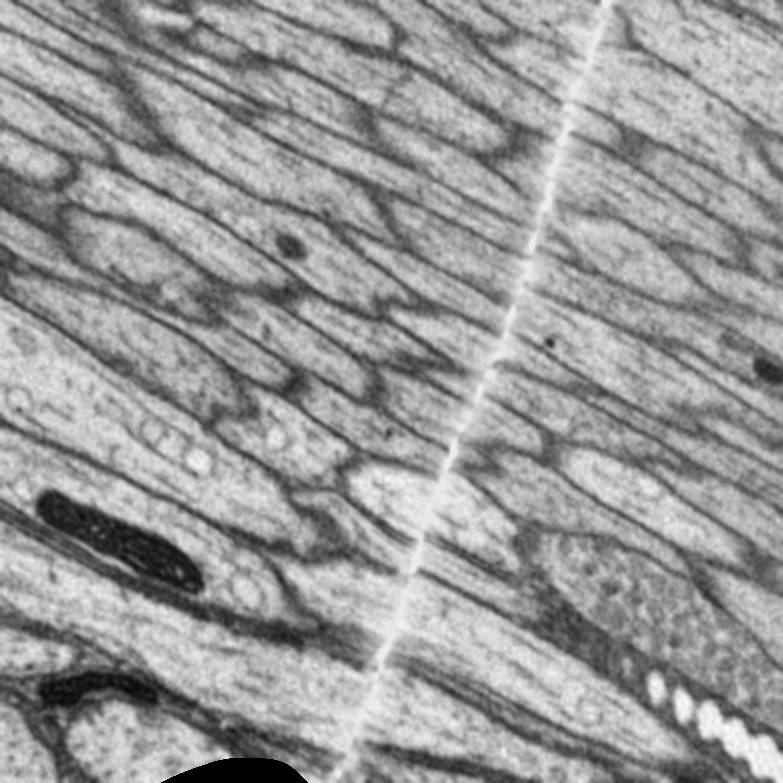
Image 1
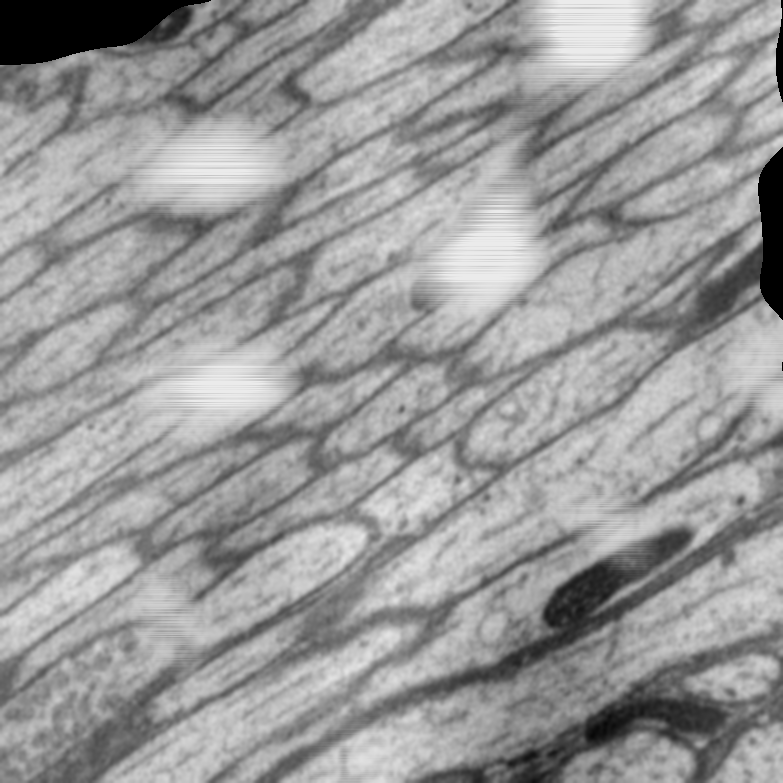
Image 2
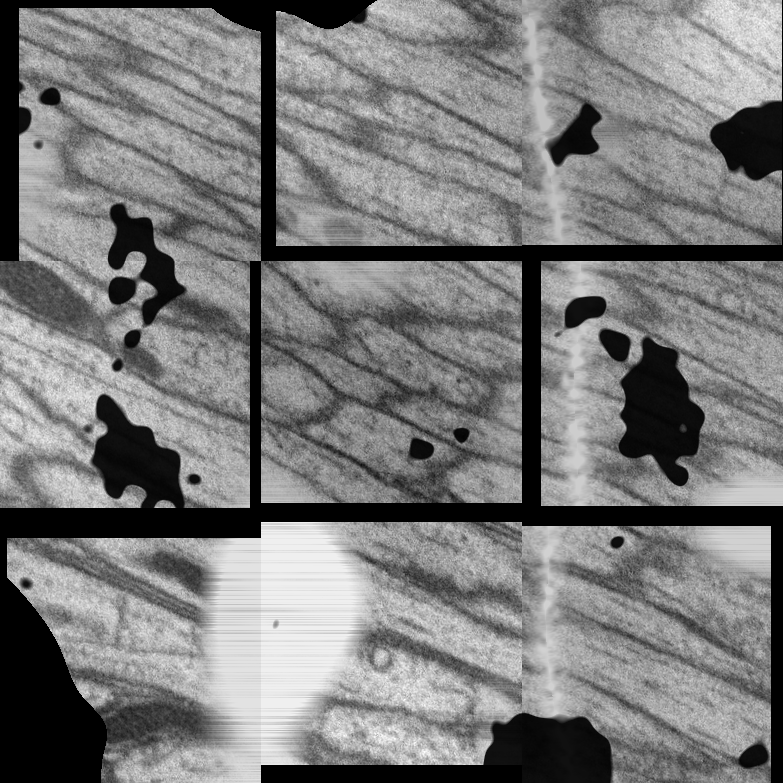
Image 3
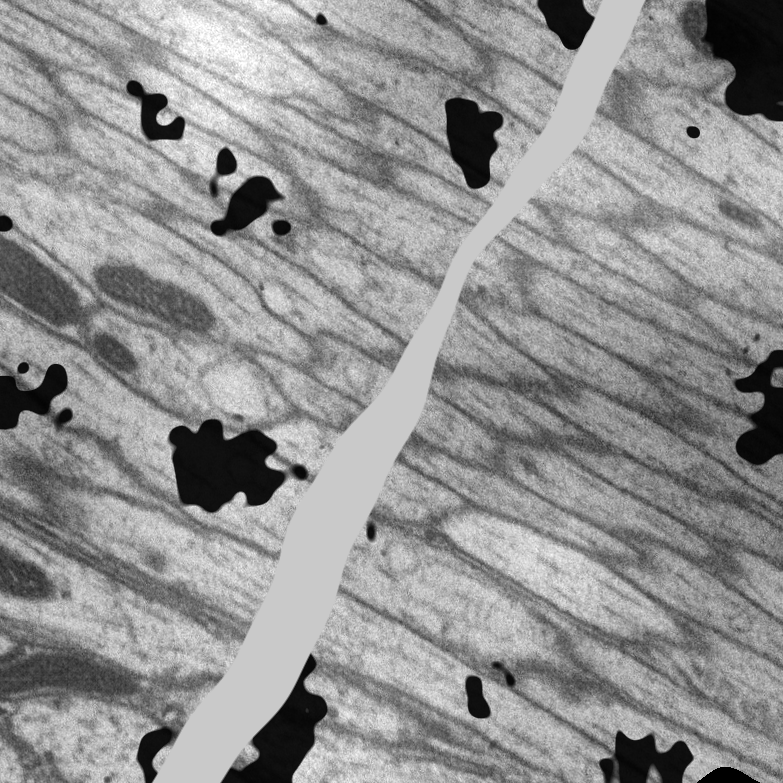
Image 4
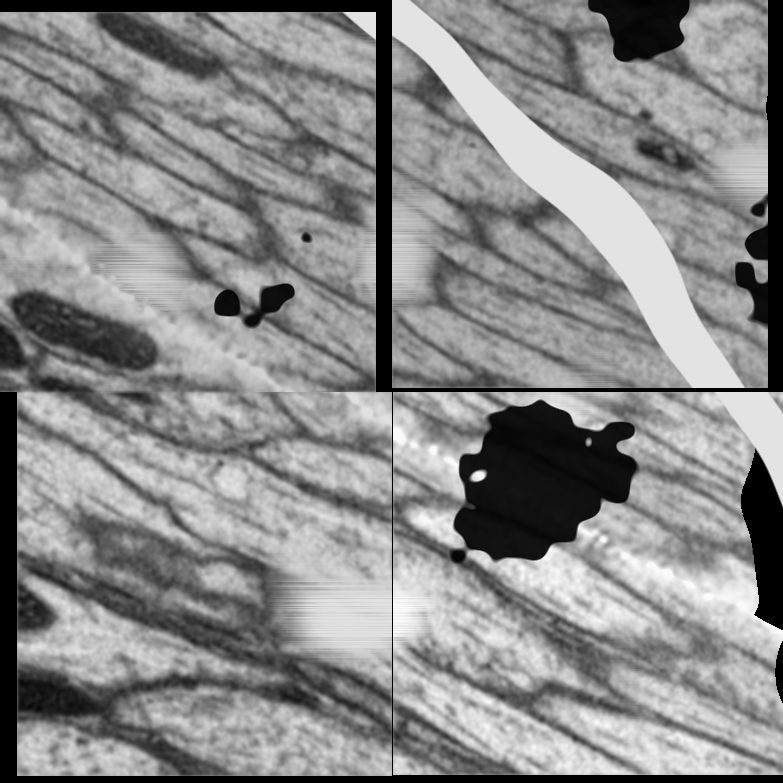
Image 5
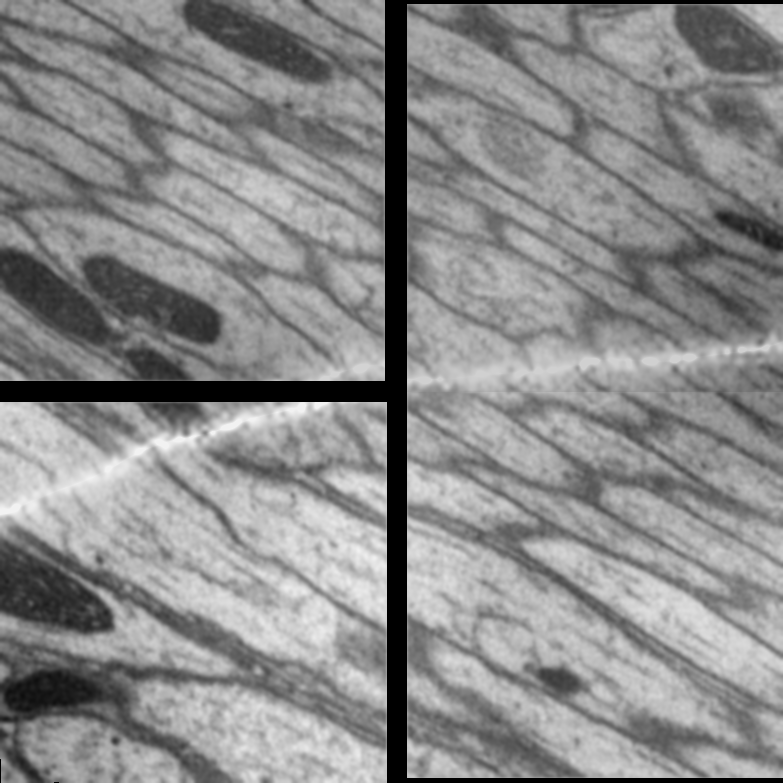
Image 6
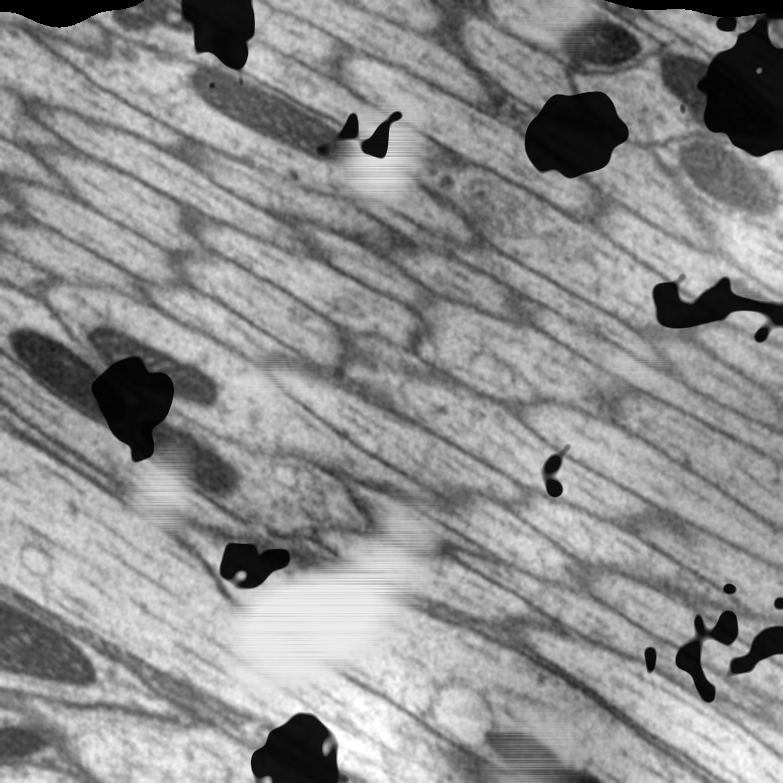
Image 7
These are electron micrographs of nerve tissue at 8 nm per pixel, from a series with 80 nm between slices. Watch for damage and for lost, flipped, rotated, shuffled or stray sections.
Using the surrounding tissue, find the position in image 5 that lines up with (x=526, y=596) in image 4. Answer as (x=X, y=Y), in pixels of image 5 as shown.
(x=466, y=572)

